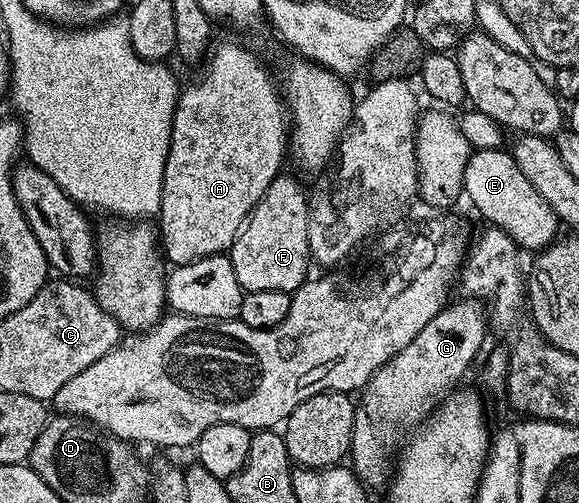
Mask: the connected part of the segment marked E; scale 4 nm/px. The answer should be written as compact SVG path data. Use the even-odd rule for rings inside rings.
M507 148L477 149L470 154L464 172L463 196L485 217L489 226L501 229L510 239L516 242L521 250L539 251L557 240L562 229L562 222L556 213L534 191L534 185L516 166L511 152Z

